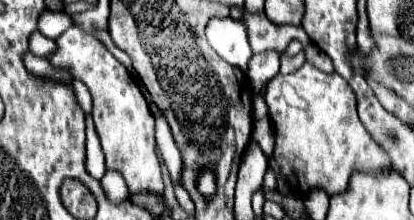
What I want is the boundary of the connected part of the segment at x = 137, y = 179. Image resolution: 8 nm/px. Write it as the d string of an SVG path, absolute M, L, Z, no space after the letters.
M66 30L58 40L58 50L48 56L54 66L64 66L74 78L82 80L94 98L94 124L106 156L106 168L118 170L130 192L162 194L162 168L156 156L154 116L150 106L124 64L120 64L96 38L92 42L80 30Z

